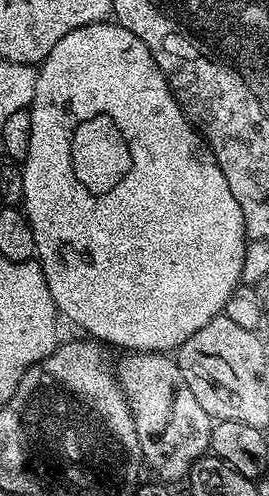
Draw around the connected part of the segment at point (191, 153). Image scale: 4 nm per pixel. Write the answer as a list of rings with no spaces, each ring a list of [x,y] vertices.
[[[117,22],[89,24],[64,34],[48,53],[38,68],[36,94],[30,103],[32,132],[31,145],[22,164],[24,174],[24,211],[36,238],[36,260],[42,266],[42,273],[48,282],[48,290],[59,313],[66,316],[78,328],[83,328],[87,337],[107,346],[115,344],[131,353],[161,352],[173,353],[185,340],[192,338],[196,330],[208,326],[215,318],[223,315],[232,290],[236,290],[242,279],[241,266],[248,243],[244,214],[240,202],[232,198],[228,190],[228,178],[220,170],[210,145],[202,139],[197,128],[186,119],[178,99],[167,82],[154,56],[132,34],[132,30]]]

